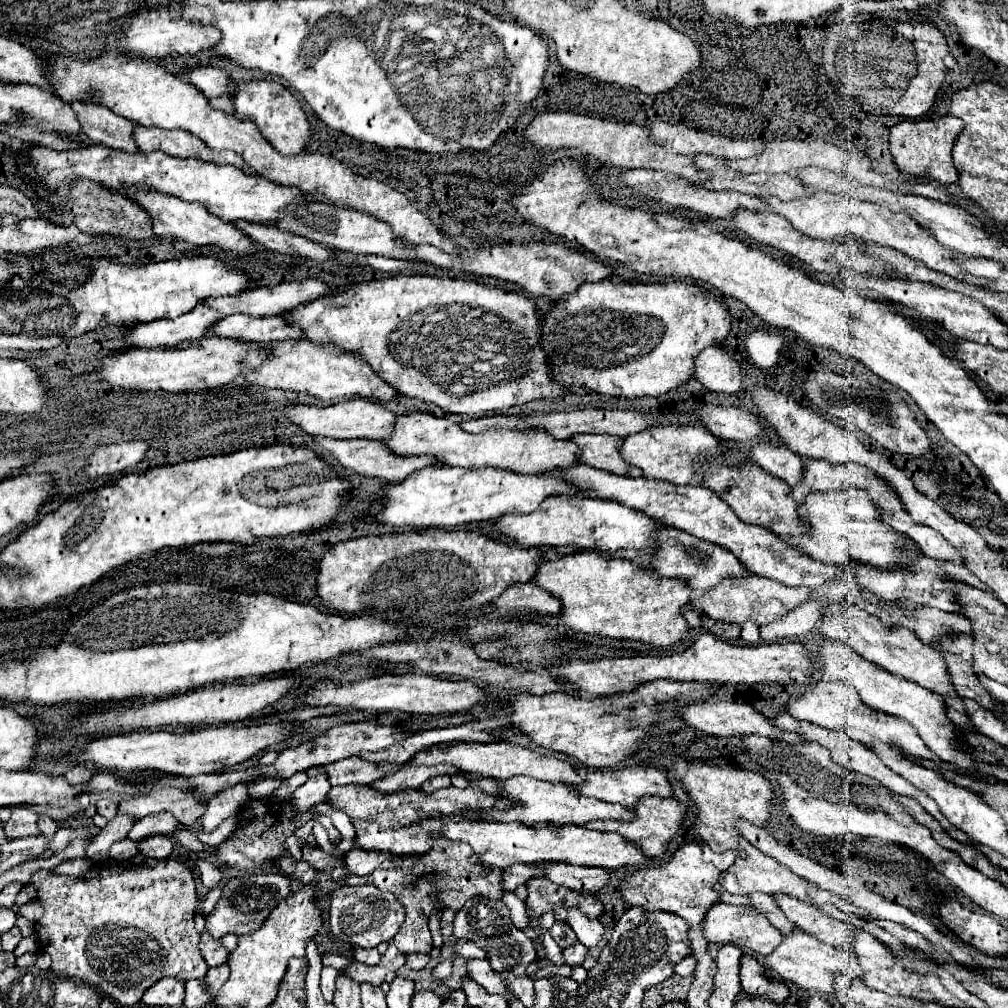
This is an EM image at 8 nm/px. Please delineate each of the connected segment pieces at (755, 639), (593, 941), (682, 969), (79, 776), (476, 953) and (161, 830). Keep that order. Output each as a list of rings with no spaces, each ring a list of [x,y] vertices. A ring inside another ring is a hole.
[[[747,621],[747,623],[743,623],[741,625],[741,639],[743,641],[747,641],[747,643],[759,643],[759,625],[757,623],[751,623],[751,621]]]
[[[573,907],[571,915],[567,915],[567,923],[575,931],[577,939],[589,949],[597,947],[601,937],[603,937],[603,933],[605,933],[605,927],[599,921],[587,919],[587,915],[583,915],[583,911],[579,911],[577,907]]]
[[[687,955],[687,957],[683,957],[683,959],[675,965],[675,973],[681,975],[681,977],[689,977],[689,975],[693,975],[695,967],[697,967],[695,957],[693,957],[693,955]]]
[[[79,763],[79,765],[73,765],[67,769],[65,779],[67,779],[67,783],[87,783],[87,779],[91,779],[91,775],[93,775],[93,767]]]
[[[457,939],[455,941],[455,953],[461,957],[481,957],[487,959],[487,951],[481,951],[481,947],[477,943],[473,943],[471,939]]]
[[[163,811],[163,813],[155,813],[155,815],[147,815],[143,819],[139,819],[133,829],[129,831],[129,839],[141,839],[147,835],[163,835],[163,837],[171,837],[179,827],[179,821]]]

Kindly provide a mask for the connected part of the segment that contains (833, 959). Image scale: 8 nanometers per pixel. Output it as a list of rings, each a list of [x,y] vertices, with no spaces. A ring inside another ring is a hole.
[[[793,929],[789,933],[781,933],[779,947],[771,955],[765,955],[761,961],[763,961],[765,969],[777,973],[781,979],[793,981],[803,989],[809,989],[823,997],[829,997],[835,993],[833,991],[835,989],[833,973],[845,975],[845,953],[853,953],[853,951],[839,951],[831,945],[819,943],[815,937],[811,937],[809,933],[805,933],[801,929]]]

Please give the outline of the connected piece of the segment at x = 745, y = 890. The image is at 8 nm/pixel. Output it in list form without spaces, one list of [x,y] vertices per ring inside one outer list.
[[[743,839],[743,843],[739,843],[743,847],[743,851],[747,851],[747,859],[739,857],[735,859],[735,863],[721,873],[721,879],[719,883],[729,891],[729,893],[737,893],[737,895],[749,895],[749,893],[767,893],[767,895],[775,895],[775,893],[787,893],[787,895],[793,895],[797,899],[803,899],[803,901],[811,901],[811,903],[817,903],[817,905],[823,905],[823,903],[831,903],[835,907],[839,907],[841,911],[847,911],[847,913],[857,913],[857,909],[853,905],[849,905],[845,899],[841,899],[839,895],[833,895],[829,891],[821,891],[817,889],[813,883],[793,875],[789,869],[781,867],[779,863],[775,863],[775,859],[763,855],[761,851],[757,851],[747,839]]]

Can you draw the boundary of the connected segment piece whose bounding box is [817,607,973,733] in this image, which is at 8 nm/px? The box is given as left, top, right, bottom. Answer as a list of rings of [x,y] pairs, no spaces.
[[[847,607],[847,611],[843,611],[843,615],[835,615],[835,619],[821,617],[821,621],[817,623],[817,631],[821,631],[825,637],[847,643],[861,657],[877,663],[879,667],[887,669],[889,673],[901,675],[909,681],[919,683],[921,687],[925,687],[929,691],[949,697],[953,709],[959,713],[959,715],[953,715],[955,725],[961,725],[961,733],[973,731],[973,727],[969,727],[969,723],[965,719],[965,709],[963,709],[961,697],[955,693],[953,685],[949,683],[943,657],[933,647],[923,647],[923,643],[919,643],[919,639],[915,639],[915,635],[911,635],[911,631],[887,631],[887,627],[883,627],[883,623],[879,623],[879,619],[875,619],[873,615],[867,615],[867,611],[859,611],[859,607]]]

